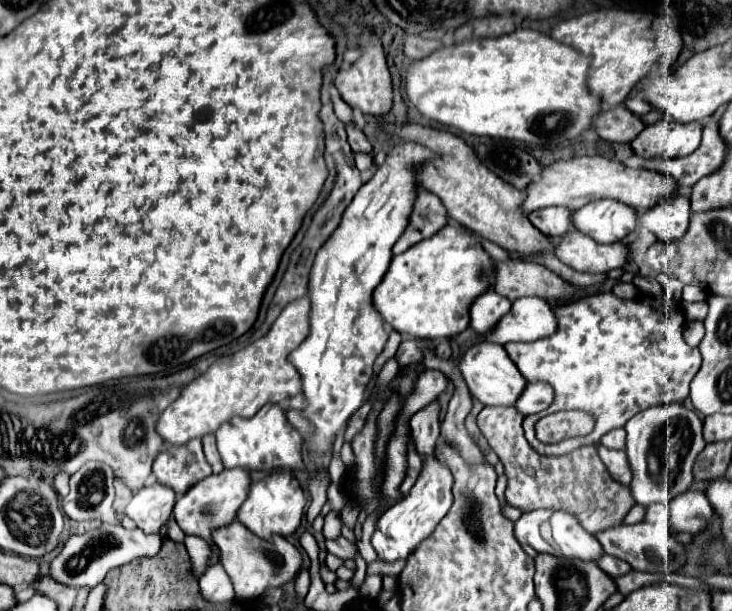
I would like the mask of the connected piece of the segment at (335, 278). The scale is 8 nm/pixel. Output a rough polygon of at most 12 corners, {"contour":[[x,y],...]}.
{"contour":[[387,151],[309,277],[289,355],[325,457],[361,407],[387,331],[373,307],[435,157]]}

